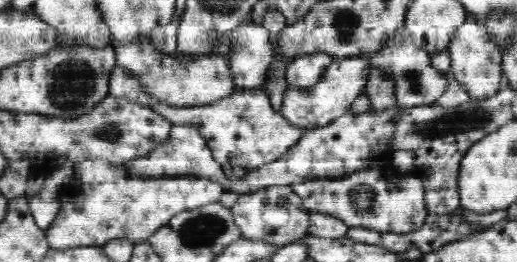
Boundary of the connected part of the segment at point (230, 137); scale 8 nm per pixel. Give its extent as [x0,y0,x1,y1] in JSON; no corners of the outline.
[109,65,305,172]

